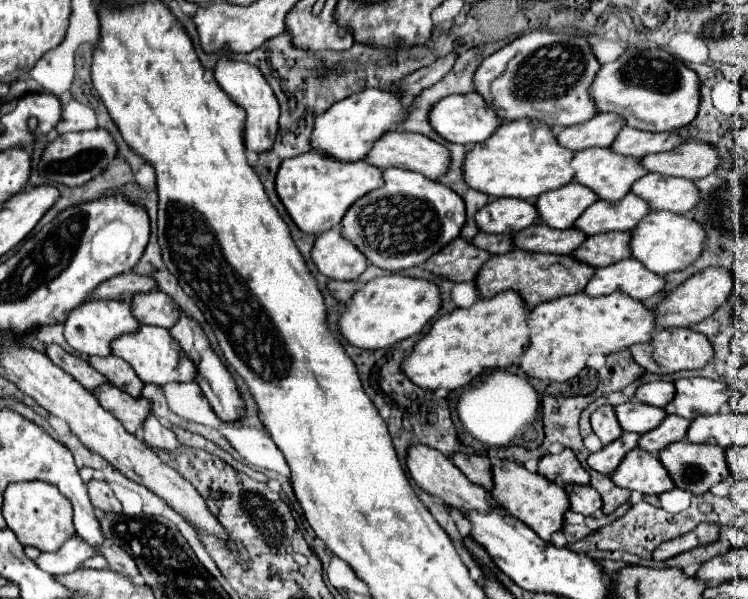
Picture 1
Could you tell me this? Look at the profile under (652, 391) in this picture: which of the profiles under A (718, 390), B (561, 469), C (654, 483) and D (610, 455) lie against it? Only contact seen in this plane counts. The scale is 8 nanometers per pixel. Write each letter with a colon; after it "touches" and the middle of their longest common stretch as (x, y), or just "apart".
A: touches (673, 396)
B: apart
C: apart
D: apart

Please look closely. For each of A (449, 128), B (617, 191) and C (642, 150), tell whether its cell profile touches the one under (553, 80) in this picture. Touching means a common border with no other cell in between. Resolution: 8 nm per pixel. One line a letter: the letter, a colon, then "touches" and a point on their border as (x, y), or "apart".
A: touches (486, 101)
B: apart
C: apart

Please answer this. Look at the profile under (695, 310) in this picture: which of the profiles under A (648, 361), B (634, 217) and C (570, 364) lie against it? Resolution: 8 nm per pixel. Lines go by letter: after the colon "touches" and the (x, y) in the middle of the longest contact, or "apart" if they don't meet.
A: touches (684, 327)
B: apart
C: touches (656, 318)

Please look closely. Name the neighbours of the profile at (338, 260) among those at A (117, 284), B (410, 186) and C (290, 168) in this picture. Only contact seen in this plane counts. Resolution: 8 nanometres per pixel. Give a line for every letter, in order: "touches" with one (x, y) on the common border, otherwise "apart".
A: apart
B: touches (355, 245)
C: touches (328, 229)

